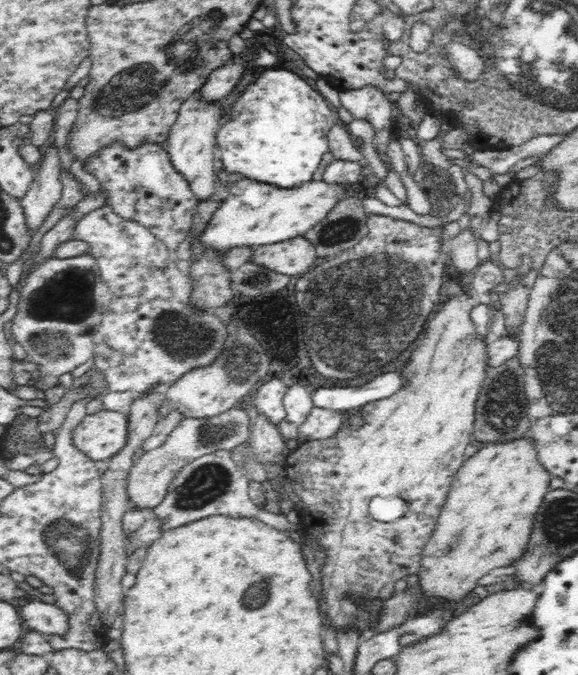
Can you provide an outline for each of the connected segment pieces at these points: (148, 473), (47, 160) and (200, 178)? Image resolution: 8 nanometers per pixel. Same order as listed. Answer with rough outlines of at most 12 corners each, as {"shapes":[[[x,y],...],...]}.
{"shapes":[[[243,408],[182,419],[140,451],[126,483],[129,508],[162,502],[182,468],[250,440]],[[42,148],[35,179],[19,199],[34,234],[62,198],[60,156]],[[216,100],[182,101],[164,143],[199,201],[212,198],[218,166]]]}

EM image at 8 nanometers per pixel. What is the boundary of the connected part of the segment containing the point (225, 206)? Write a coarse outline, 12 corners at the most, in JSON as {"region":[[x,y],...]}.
{"region":[[350,184],[229,186],[199,240],[216,252],[284,242]]}

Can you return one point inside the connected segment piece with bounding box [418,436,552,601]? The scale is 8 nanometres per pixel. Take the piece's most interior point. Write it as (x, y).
(487, 516)

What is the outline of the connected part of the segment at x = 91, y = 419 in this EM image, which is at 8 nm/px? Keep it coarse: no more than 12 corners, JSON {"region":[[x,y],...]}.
{"region":[[88,414],[72,431],[92,460],[111,459],[127,441],[127,414]]}

